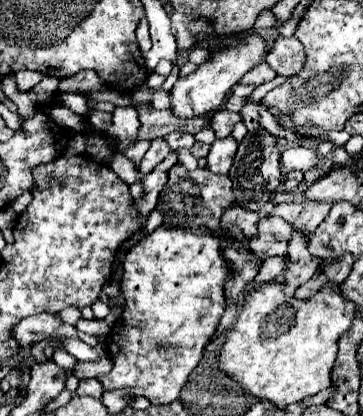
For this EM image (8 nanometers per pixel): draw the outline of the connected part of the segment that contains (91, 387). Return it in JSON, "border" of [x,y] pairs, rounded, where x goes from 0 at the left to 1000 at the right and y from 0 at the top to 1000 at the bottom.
{"border":[[[237,911],[220,916],[215,935],[201,945],[204,952],[253,952],[259,957],[278,957],[284,947],[284,928],[267,911]]]}

